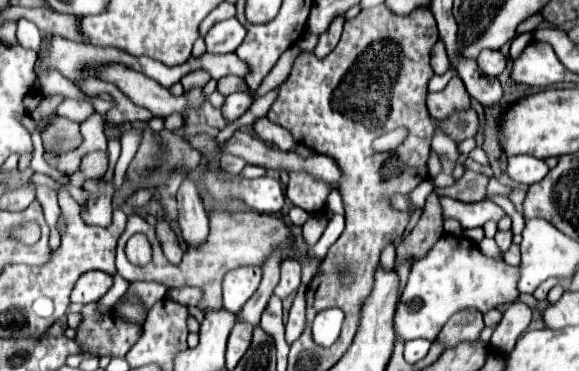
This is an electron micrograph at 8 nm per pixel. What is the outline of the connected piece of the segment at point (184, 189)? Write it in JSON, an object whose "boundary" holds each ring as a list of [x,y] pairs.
{"boundary":[[[189,177],[183,179],[177,191],[177,205],[179,205],[179,227],[181,227],[183,241],[189,247],[201,245],[209,233],[209,219],[193,179]]]}

